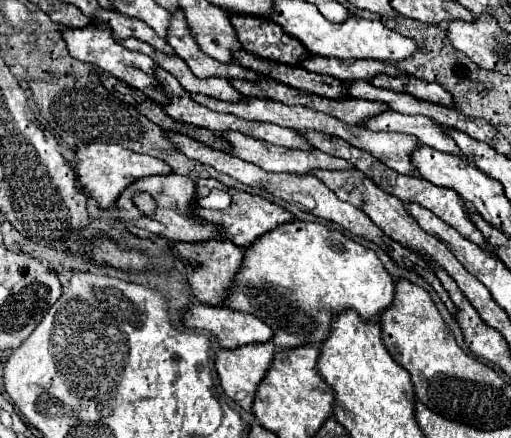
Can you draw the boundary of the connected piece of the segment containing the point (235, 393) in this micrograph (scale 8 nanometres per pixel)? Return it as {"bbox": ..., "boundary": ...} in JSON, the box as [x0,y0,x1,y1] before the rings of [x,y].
{"bbox":[214,343,274,411],"boundary":[[[254,343],[236,349],[218,349],[214,357],[216,373],[224,393],[244,411],[250,411],[254,391],[274,357],[274,343]]]}

